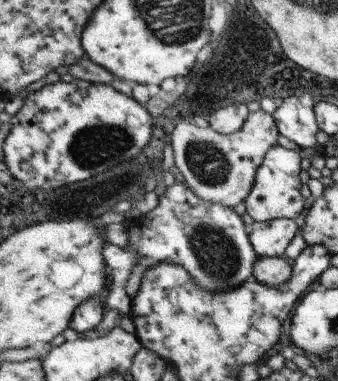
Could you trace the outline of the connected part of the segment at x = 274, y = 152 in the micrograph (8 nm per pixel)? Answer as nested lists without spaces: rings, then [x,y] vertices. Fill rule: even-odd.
[[[273,146],[259,167],[256,181],[247,197],[248,214],[257,222],[277,219],[302,219],[310,202],[301,194],[301,154],[283,146]]]

